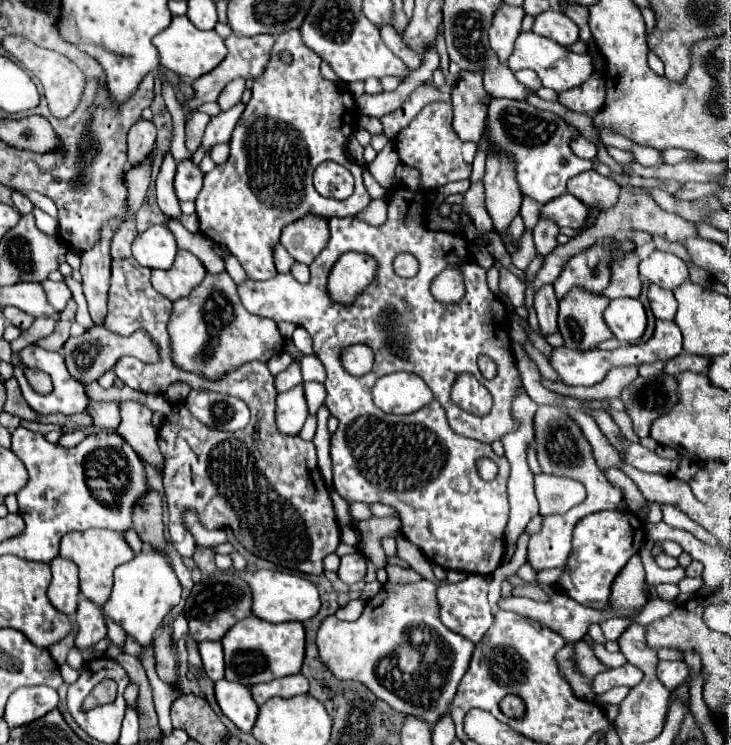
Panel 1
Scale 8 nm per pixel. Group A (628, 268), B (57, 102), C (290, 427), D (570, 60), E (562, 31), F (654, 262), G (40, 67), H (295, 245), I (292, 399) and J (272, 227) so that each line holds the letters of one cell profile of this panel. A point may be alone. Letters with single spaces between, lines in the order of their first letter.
A
B G
C I
D
E
F
H
J

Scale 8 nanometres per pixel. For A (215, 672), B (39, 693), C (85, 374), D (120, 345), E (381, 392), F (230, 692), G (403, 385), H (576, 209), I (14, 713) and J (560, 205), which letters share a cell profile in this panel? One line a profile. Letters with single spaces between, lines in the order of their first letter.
A
B I
C D
E G
F
H J

